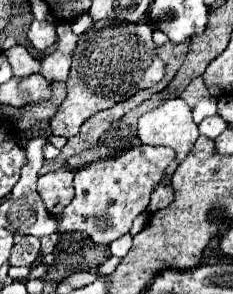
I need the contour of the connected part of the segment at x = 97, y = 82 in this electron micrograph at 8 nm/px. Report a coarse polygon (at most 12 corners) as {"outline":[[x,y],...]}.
{"outline":[[96,22],[52,134],[162,80],[148,24]]}

